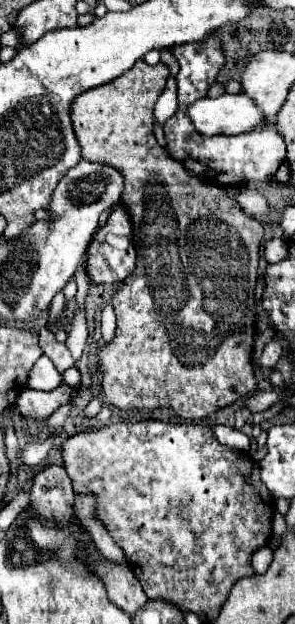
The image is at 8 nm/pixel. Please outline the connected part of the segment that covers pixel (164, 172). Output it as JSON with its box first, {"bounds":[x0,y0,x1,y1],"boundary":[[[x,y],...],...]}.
{"bounds":[71,59,263,420],"boundary":[[[143,59],[137,60],[135,66],[131,70],[127,70],[125,74],[121,74],[119,78],[115,78],[113,82],[107,82],[103,86],[97,86],[89,92],[83,92],[81,96],[75,98],[75,102],[71,104],[71,120],[73,120],[73,130],[77,140],[81,142],[81,154],[85,160],[89,162],[101,162],[101,164],[111,164],[117,170],[121,170],[123,178],[125,178],[125,192],[121,196],[121,202],[129,208],[129,214],[133,218],[133,244],[137,250],[137,268],[135,272],[123,280],[121,288],[115,292],[113,296],[113,308],[117,314],[117,330],[115,330],[115,338],[105,344],[103,348],[99,348],[97,352],[97,360],[99,360],[99,368],[103,370],[103,390],[101,390],[101,398],[105,404],[115,406],[119,410],[155,410],[155,408],[173,408],[181,418],[189,418],[189,420],[199,420],[199,418],[207,418],[213,412],[233,404],[239,398],[245,398],[253,392],[257,392],[257,378],[253,372],[253,364],[251,364],[251,352],[253,352],[253,344],[255,344],[255,322],[257,322],[257,310],[255,310],[255,284],[257,284],[257,264],[259,264],[259,244],[263,240],[263,226],[259,226],[259,222],[255,218],[249,218],[243,214],[243,210],[239,208],[239,204],[233,200],[233,196],[229,196],[227,192],[223,192],[219,186],[209,184],[201,178],[191,178],[185,168],[181,164],[177,164],[155,140],[153,134],[153,106],[159,98],[159,94],[165,88],[165,82],[169,78],[169,68],[159,62],[155,66],[145,64]]]}

